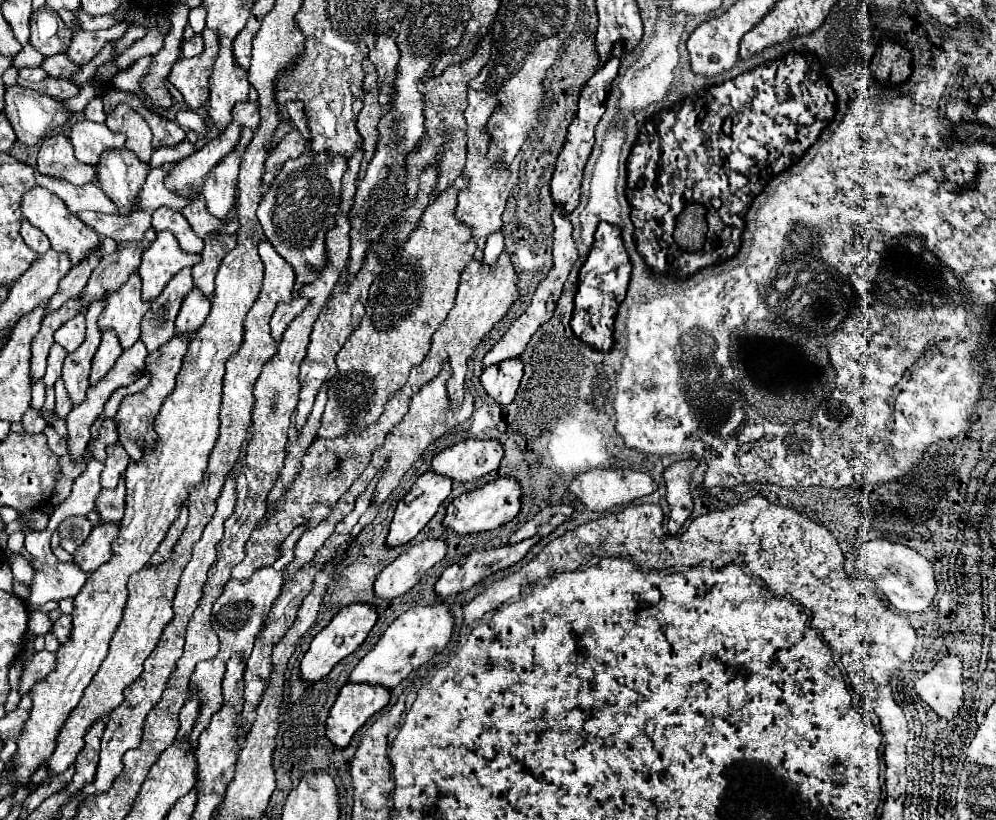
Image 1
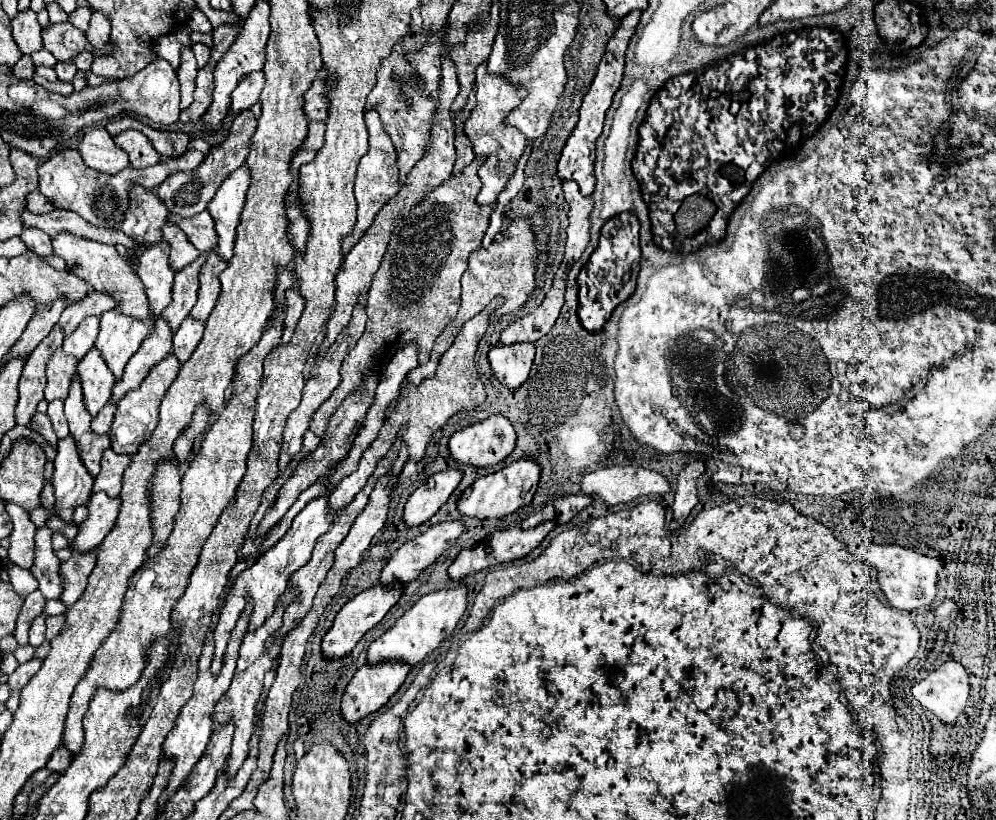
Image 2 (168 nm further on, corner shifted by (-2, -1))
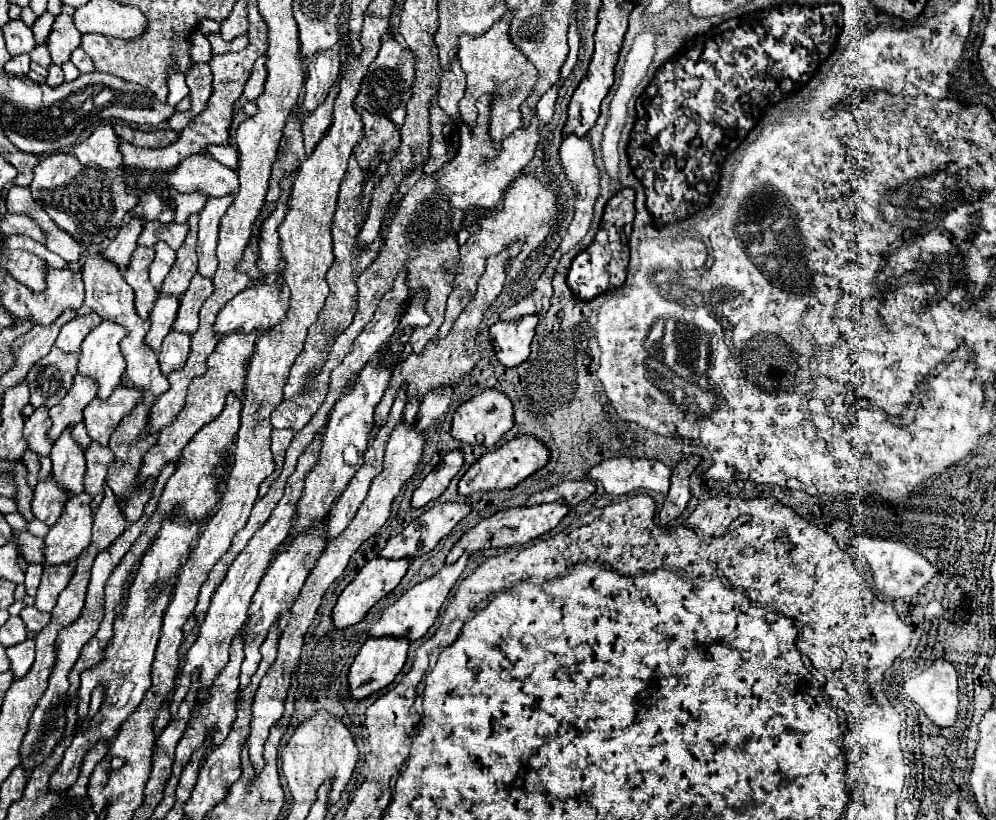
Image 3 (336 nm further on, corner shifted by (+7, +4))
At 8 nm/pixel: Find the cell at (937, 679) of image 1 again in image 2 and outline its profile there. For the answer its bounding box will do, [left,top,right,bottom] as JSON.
[911,660,967,724]

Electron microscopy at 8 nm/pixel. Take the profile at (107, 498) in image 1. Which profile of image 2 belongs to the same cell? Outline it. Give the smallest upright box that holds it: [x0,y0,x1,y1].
[69,492,121,554]

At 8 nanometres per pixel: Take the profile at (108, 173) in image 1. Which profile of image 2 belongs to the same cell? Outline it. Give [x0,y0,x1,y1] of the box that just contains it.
[119,186,167,246]

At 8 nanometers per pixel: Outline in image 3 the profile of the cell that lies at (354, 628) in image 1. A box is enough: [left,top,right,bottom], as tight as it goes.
[332,557,408,629]

